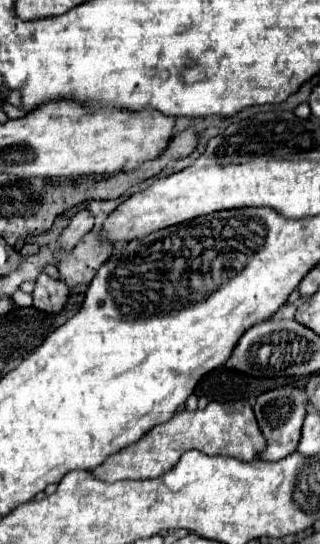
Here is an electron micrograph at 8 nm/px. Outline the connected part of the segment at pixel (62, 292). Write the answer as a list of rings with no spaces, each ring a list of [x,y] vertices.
[[[44,273],[36,279],[32,297],[34,297],[36,309],[48,311],[48,313],[58,313],[68,299],[68,287],[66,287],[66,283],[52,279]]]

